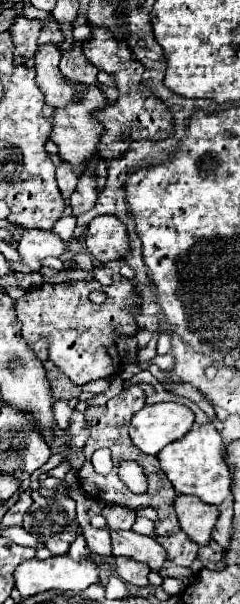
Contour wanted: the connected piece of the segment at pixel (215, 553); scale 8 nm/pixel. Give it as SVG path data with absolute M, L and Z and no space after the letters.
M209 542L205 546L199 548L199 558L201 560L211 560L211 562L219 562L223 558L223 548L217 546L217 542Z

